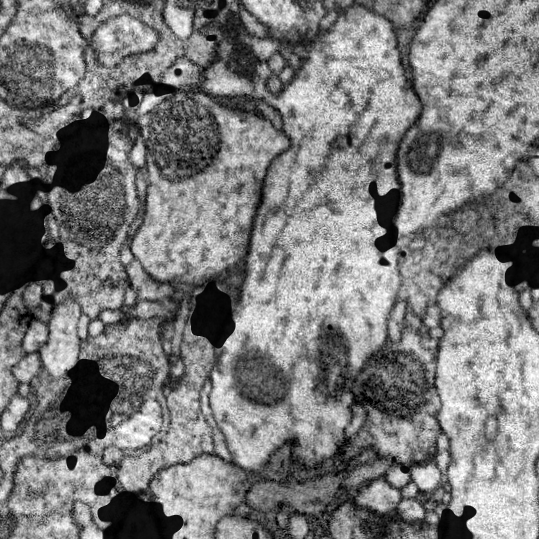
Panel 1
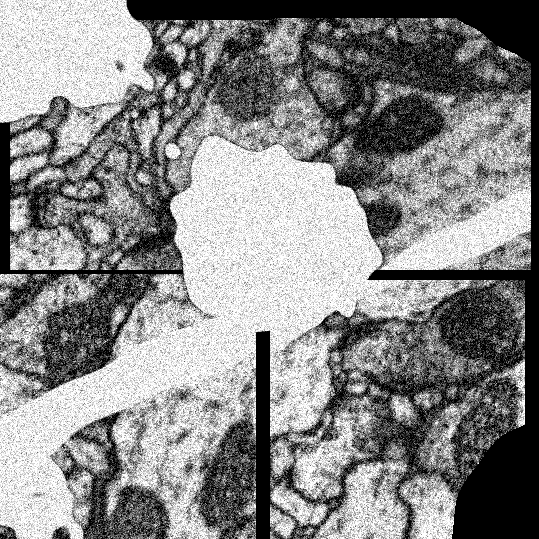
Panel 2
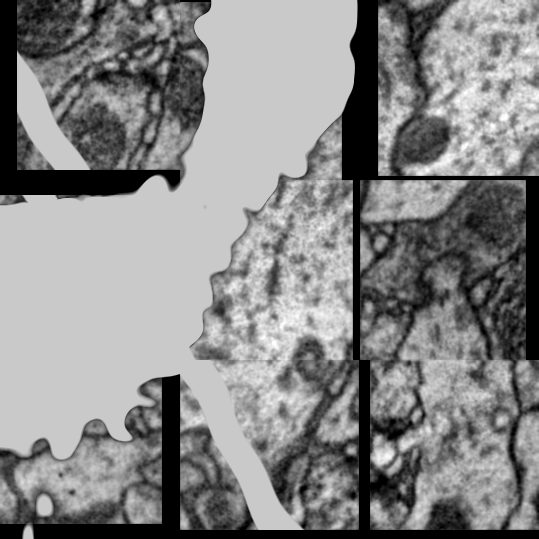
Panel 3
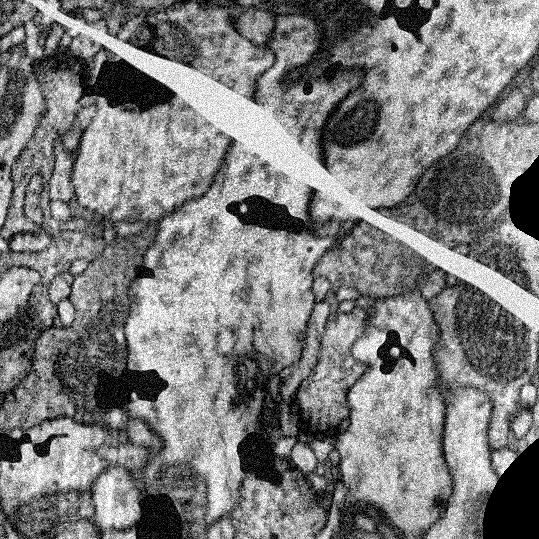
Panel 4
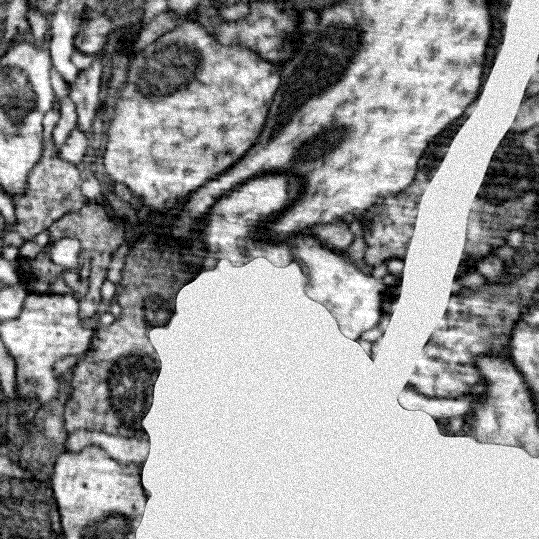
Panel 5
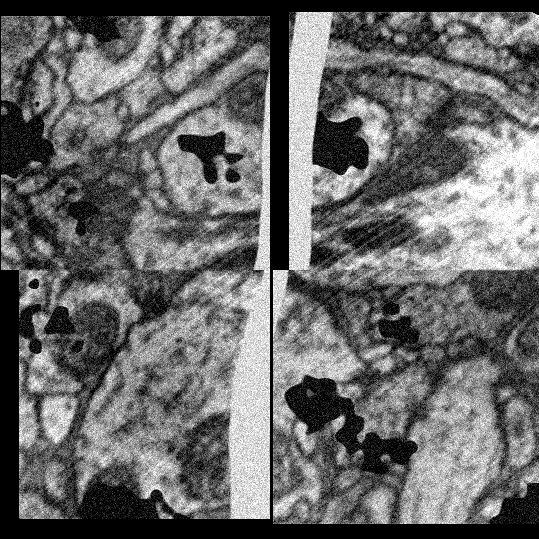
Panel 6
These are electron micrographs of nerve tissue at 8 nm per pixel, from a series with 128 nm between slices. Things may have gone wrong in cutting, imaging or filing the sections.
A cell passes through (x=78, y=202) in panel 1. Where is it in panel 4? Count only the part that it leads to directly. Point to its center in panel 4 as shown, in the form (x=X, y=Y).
(x=63, y=80)

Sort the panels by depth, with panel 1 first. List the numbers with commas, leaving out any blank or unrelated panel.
1, 3, 4, 2, 5, 6

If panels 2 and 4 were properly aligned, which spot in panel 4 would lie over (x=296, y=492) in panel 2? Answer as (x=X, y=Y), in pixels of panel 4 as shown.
(x=314, y=422)

